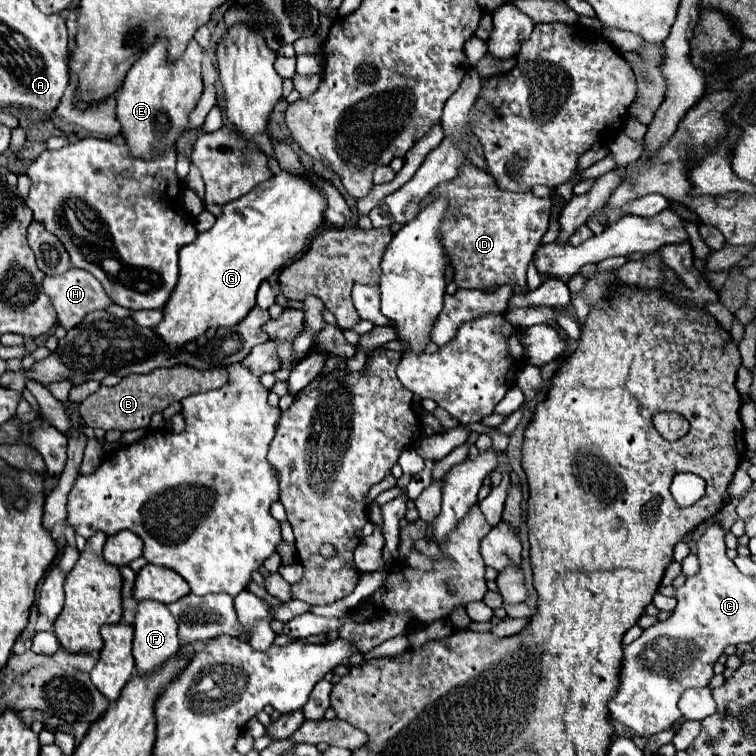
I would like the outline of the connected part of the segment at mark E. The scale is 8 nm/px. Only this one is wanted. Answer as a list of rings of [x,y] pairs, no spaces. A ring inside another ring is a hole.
[[[160,40],[152,48],[144,50],[140,60],[128,70],[120,94],[116,96],[116,118],[122,126],[120,136],[124,138],[132,158],[152,160],[156,154],[174,146],[182,130],[188,126],[188,116],[196,108],[202,96],[202,62],[204,50],[190,40],[186,52],[176,62],[166,60],[166,42]]]

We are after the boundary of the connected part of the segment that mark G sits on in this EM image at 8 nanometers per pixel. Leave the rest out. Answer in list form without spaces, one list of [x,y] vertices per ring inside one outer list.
[[[280,172],[266,182],[260,182],[238,200],[224,204],[222,214],[216,218],[214,226],[198,234],[194,244],[186,244],[178,252],[178,284],[174,288],[174,294],[162,308],[162,322],[152,328],[170,348],[170,354],[174,356],[176,352],[180,352],[188,342],[202,336],[208,328],[228,328],[240,322],[254,308],[258,286],[268,280],[280,266],[292,262],[308,248],[308,242],[318,232],[324,220],[324,210],[326,200],[320,196],[320,192],[308,180],[292,176],[288,172]]]

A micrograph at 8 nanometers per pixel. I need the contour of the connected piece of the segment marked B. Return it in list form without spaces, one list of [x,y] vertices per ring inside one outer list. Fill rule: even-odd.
[[[176,364],[172,368],[156,368],[150,374],[140,374],[140,376],[128,376],[114,388],[100,386],[98,392],[88,396],[78,412],[86,426],[90,428],[102,428],[102,430],[136,430],[136,428],[146,428],[150,424],[150,418],[154,412],[162,412],[166,406],[172,402],[180,402],[186,396],[206,392],[206,390],[216,390],[228,382],[228,372],[226,368],[212,368],[212,370],[196,370],[192,366]]]

